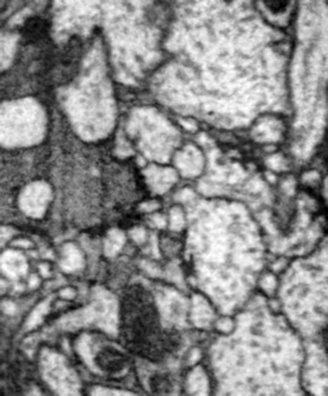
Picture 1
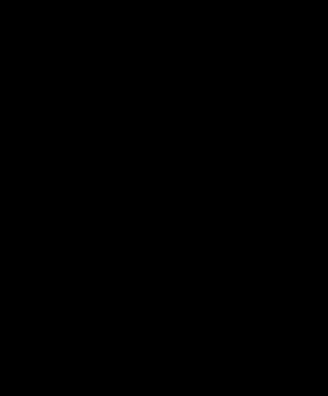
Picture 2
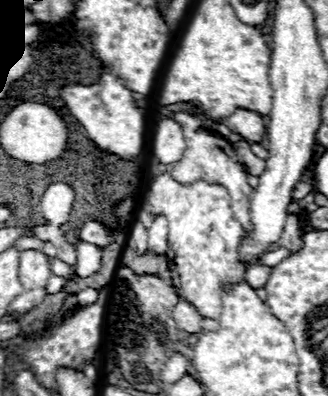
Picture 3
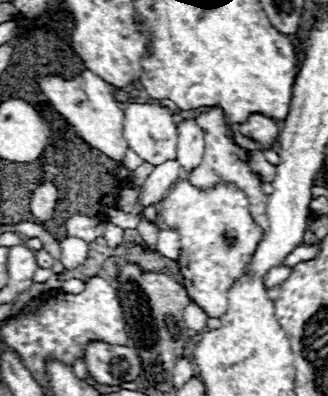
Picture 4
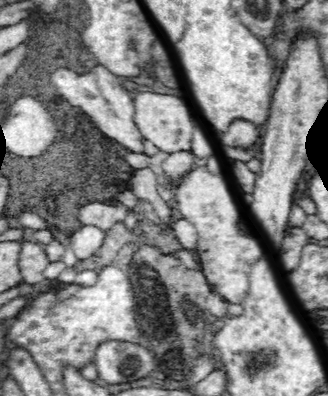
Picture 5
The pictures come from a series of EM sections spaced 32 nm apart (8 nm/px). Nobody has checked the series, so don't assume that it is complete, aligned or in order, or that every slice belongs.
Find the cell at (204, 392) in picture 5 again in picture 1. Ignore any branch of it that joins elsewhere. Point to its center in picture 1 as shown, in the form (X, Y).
(197, 387)

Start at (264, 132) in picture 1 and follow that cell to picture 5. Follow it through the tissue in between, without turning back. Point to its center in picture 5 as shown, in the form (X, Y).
(240, 133)

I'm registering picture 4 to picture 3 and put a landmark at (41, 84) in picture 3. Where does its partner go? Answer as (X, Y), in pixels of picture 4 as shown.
(24, 79)

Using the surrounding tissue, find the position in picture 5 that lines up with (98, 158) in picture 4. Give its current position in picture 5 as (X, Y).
(110, 146)

